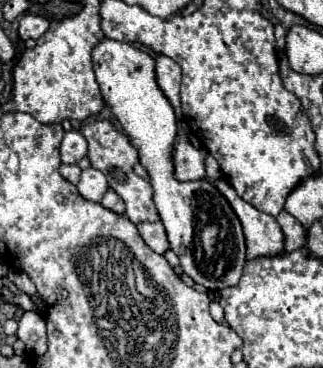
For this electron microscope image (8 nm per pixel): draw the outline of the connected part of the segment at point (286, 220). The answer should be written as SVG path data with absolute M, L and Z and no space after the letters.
M282 210L278 216L276 216L278 224L282 226L284 230L284 236L286 236L286 252L292 252L300 246L304 246L306 242L306 234L304 234L304 228L300 226L300 222L296 218L292 218L286 210Z

